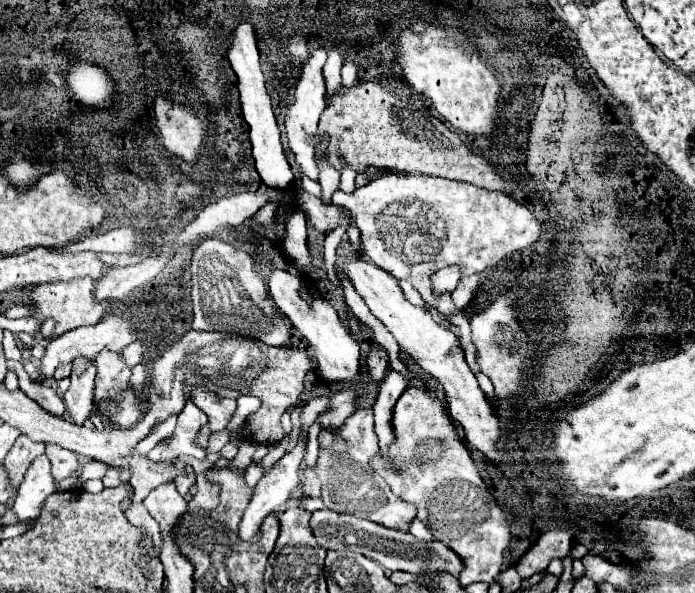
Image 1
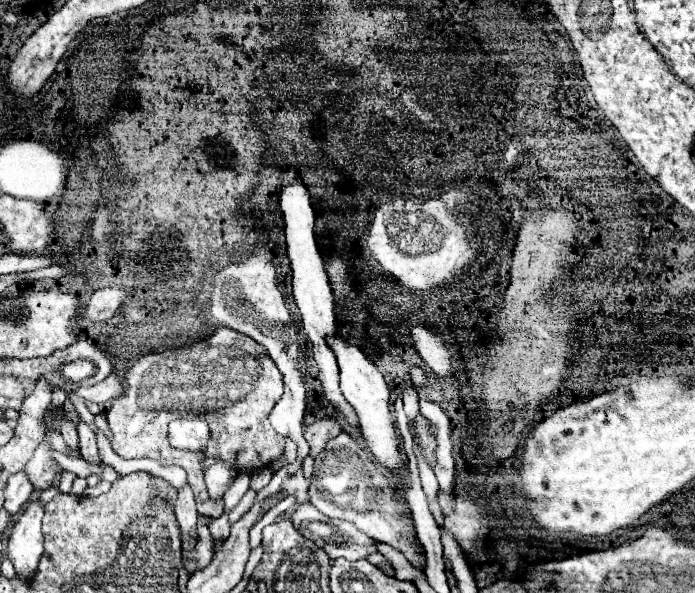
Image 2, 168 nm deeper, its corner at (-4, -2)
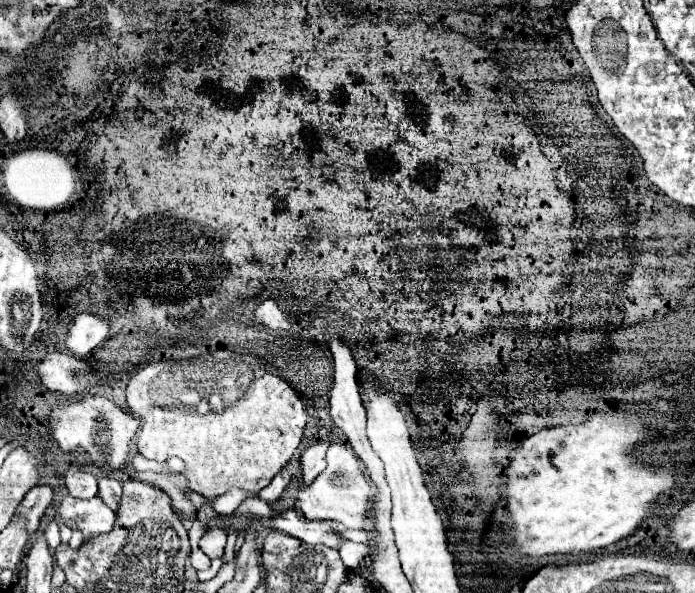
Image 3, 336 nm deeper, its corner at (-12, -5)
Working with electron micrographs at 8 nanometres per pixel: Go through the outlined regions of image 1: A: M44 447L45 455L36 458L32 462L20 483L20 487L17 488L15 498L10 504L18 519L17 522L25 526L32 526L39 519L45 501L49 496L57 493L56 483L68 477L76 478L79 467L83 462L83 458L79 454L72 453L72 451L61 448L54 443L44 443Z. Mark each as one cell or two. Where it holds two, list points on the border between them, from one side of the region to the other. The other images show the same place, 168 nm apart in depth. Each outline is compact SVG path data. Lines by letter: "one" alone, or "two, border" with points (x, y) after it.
A: two, border (45, 454), (49, 461), (51, 477), (56, 482)

